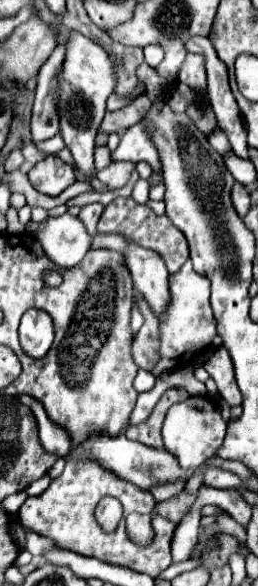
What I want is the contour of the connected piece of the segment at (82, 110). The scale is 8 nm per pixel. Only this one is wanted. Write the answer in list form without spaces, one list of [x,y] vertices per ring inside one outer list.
[[[78,31],[66,33],[66,63],[62,71],[62,87],[60,87],[60,101],[58,107],[62,111],[60,119],[60,133],[70,149],[78,169],[86,177],[96,175],[94,167],[94,137],[98,133],[98,125],[107,111],[108,97],[114,93],[116,87],[116,65],[106,55],[106,51],[84,37]]]

